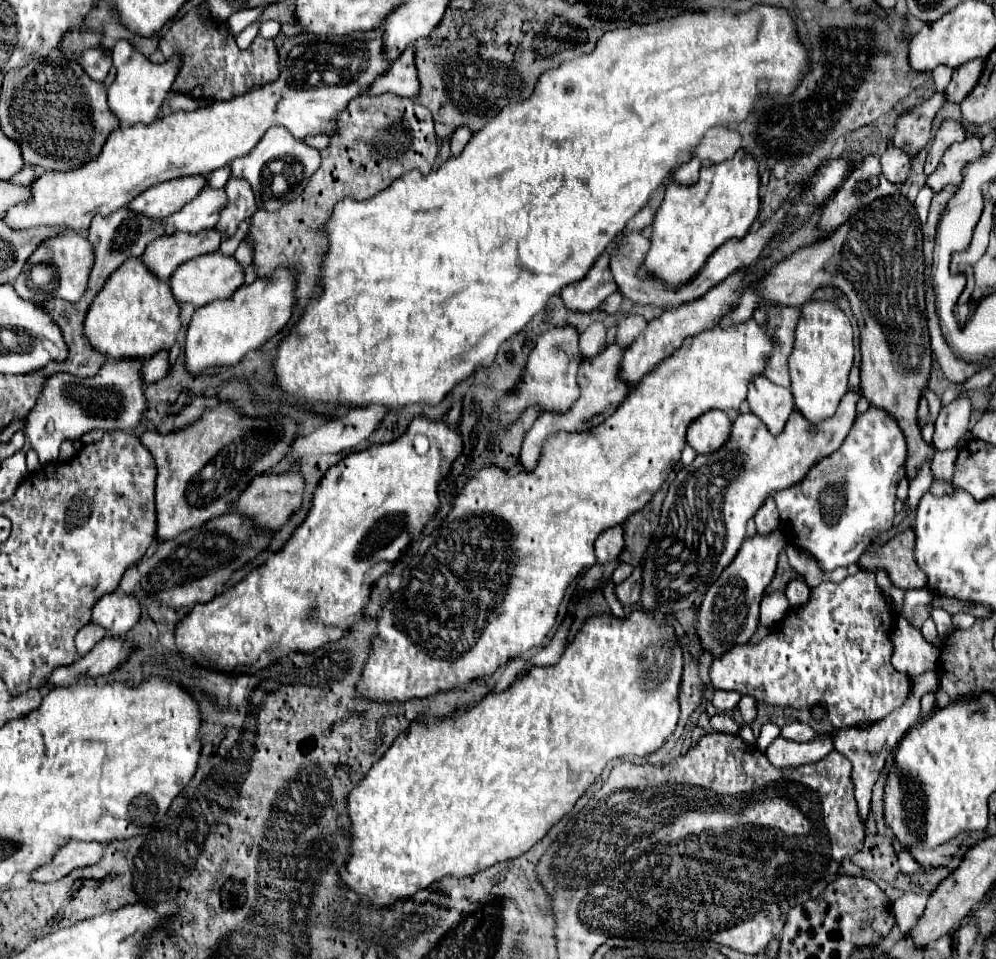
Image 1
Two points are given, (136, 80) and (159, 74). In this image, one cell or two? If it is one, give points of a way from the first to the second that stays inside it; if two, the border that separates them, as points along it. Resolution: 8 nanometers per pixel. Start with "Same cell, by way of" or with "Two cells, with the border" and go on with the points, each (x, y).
Same cell, by way of (147, 79)

